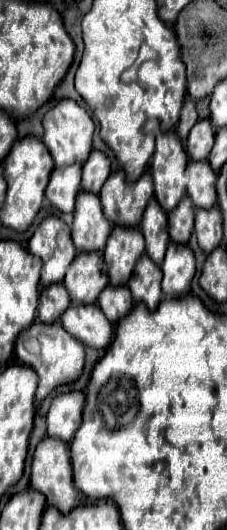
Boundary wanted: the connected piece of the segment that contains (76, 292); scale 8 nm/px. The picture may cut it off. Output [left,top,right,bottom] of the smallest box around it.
[63,250,109,302]

